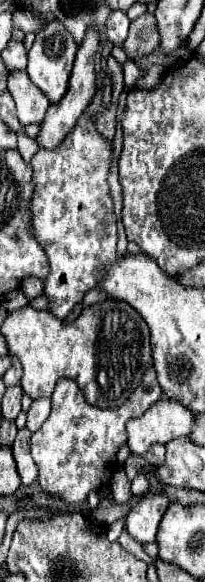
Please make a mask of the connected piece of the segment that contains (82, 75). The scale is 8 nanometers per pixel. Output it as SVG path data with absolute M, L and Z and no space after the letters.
M90 26L86 30L86 36L84 36L78 52L76 52L76 60L74 60L74 68L72 68L72 74L70 74L70 86L68 86L66 98L62 98L62 102L50 106L50 110L46 112L46 122L40 126L38 144L42 148L56 148L62 142L62 138L74 128L74 124L80 118L80 114L92 102L92 98L96 94L96 72L94 72L94 64L96 64L98 44L100 44L100 32L94 26Z

